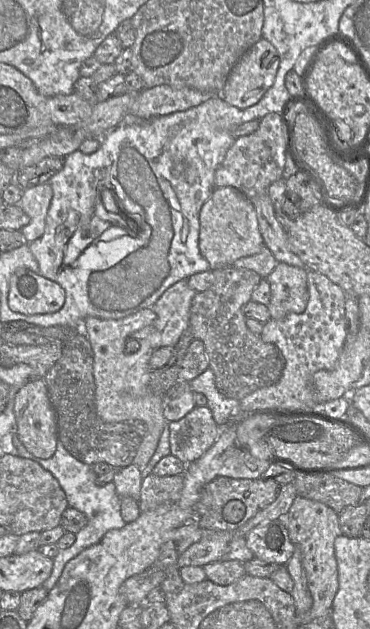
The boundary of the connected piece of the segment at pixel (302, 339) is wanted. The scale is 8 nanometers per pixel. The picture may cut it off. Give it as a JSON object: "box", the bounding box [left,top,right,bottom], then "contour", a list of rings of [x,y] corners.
{"box":[239,270,346,413],"contour":[[[307,270],[308,303],[302,313],[290,313],[281,319],[270,319],[263,325],[261,339],[274,344],[284,358],[284,368],[279,380],[267,387],[260,388],[239,401],[239,413],[247,413],[262,408],[286,410],[318,410],[317,391],[313,384],[313,375],[319,370],[333,370],[346,343],[345,299],[343,289],[327,276]]]}

